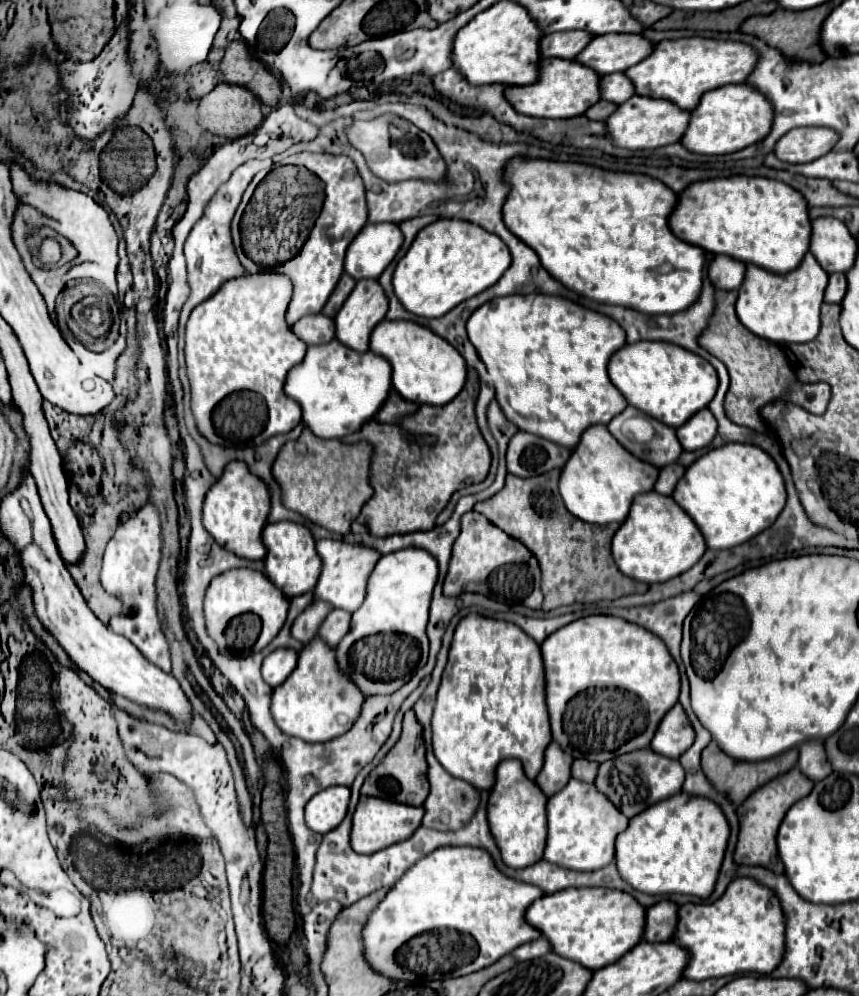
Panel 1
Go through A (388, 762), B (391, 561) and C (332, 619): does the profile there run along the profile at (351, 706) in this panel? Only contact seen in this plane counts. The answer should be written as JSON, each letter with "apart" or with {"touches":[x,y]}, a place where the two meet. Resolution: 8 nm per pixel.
{"A":"apart","B":{"touches":[335,654]},"C":{"touches":[324,642]}}

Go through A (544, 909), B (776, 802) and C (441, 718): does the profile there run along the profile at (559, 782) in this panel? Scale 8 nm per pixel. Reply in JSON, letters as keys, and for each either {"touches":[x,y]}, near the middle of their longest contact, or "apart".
{"A":"apart","B":"apart","C":{"touches":[543,759]}}

